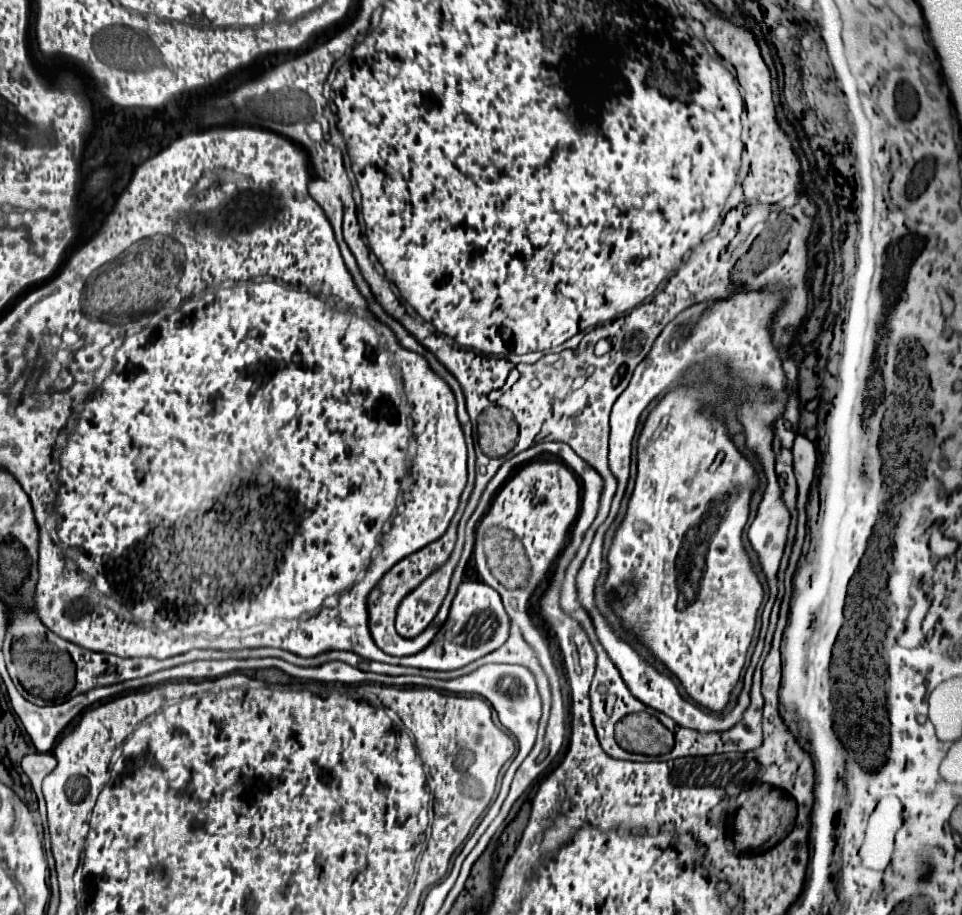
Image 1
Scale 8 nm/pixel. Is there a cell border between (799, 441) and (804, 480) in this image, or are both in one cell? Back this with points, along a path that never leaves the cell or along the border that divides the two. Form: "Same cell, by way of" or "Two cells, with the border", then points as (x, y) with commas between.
Same cell, by way of (805, 464)

